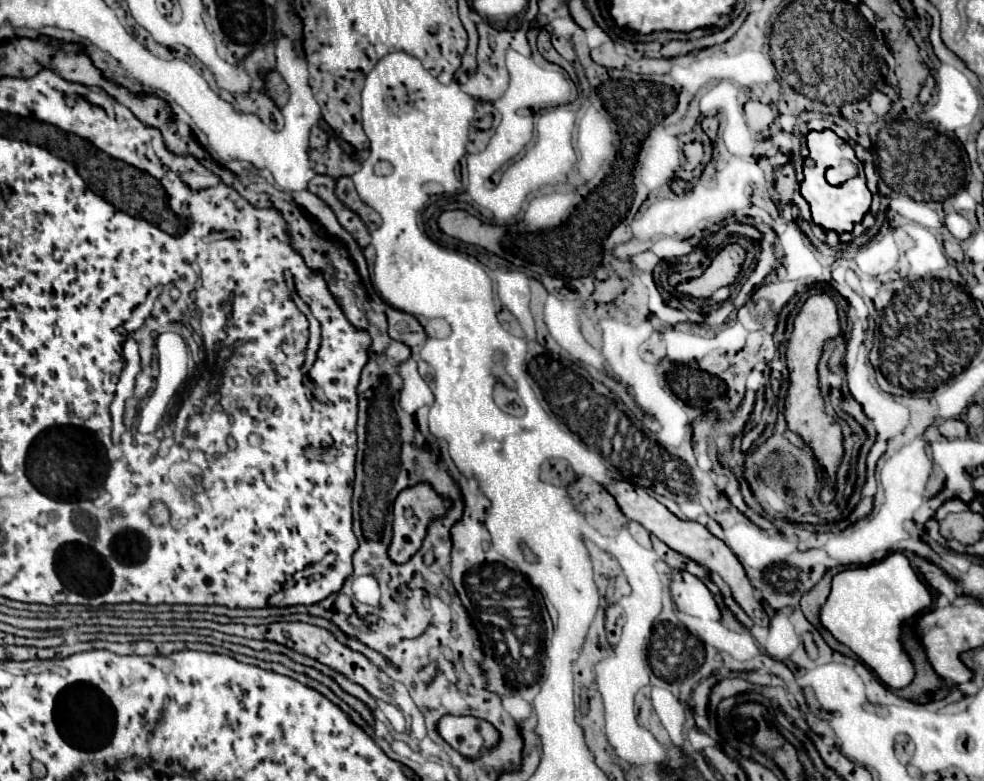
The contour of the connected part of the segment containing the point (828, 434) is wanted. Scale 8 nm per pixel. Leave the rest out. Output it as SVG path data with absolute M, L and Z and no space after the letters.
M825 293L811 295L805 301L799 315L795 317L795 329L787 345L787 365L791 373L791 387L789 387L789 395L785 403L785 409L787 409L785 419L789 429L797 433L813 449L819 465L825 471L827 481L835 481L835 473L841 465L845 449L843 449L841 425L825 413L825 401L823 401L823 395L819 389L819 377L817 377L817 363L821 359L823 345L831 337L837 337L839 333L841 333L839 315L837 315L837 305L833 303L833 299Z

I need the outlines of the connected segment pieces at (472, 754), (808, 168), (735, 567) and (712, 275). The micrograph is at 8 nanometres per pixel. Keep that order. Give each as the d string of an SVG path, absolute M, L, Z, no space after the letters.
M445 715L437 729L439 735L467 759L479 759L483 747L491 749L499 743L499 731L485 719L475 719L471 715Z
M831 129L811 131L807 135L807 147L809 147L809 157L805 159L805 165L803 165L805 179L801 181L801 195L811 207L813 221L817 225L821 225L823 229L833 229L837 233L853 231L853 225L865 217L865 213L869 211L869 205L871 205L871 191L867 189L865 173L859 171L857 177L849 179L847 183L843 183L839 187L833 187L825 181L825 171L829 167L837 167L837 161L841 161L841 159L853 159L855 161L857 159L853 153L853 147L845 139L837 137Z
M613 479L609 485L605 485L607 491L611 491L611 497L619 503L619 509L623 511L623 515L627 515L627 519L633 519L637 523L641 523L649 533L657 535L663 543L667 543L671 549L679 551L681 555L701 563L703 567L707 567L709 571L717 571L727 583L729 587L733 589L733 595L735 595L735 601L745 609L745 613L761 627L765 627L769 621L767 621L767 613L763 611L761 603L755 601L753 597L753 587L743 571L743 565L739 563L739 559L735 559L735 553L721 541L717 539L715 535L711 535L707 531L707 527L703 527L701 523L695 523L695 521L683 521L679 519L677 515L673 515L663 503L659 503L657 499L653 499L643 487L635 487L627 481L619 481L619 479Z
M727 245L713 259L713 263L707 267L707 271L701 277L679 283L677 291L699 299L709 299L719 287L731 285L737 279L743 261L745 261L745 249L741 245Z

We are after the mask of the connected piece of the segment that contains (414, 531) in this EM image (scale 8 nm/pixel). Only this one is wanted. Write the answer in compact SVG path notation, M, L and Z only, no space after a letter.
M417 483L415 487L407 487L401 491L401 495L395 501L395 521L393 521L393 541L389 546L389 557L395 563L405 563L411 559L411 555L415 555L421 547L423 537L427 535L427 527L432 520L445 515L449 507L452 506L451 501L440 497L429 483Z

